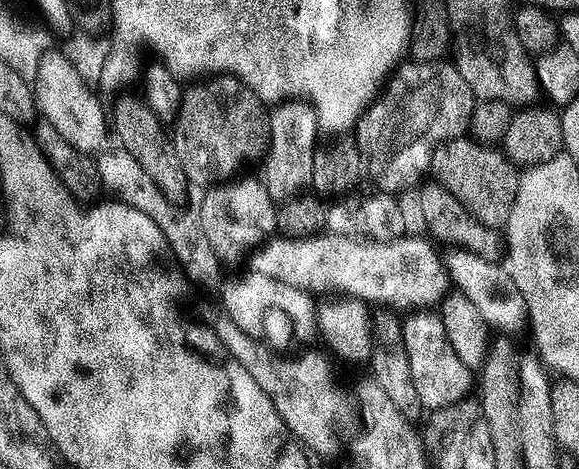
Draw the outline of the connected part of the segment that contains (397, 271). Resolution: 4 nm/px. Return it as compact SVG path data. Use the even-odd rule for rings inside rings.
M330 231L302 238L277 235L251 253L250 268L309 294L343 294L363 300L369 306L393 310L428 310L448 295L450 281L441 255L425 240L411 234L386 242L355 240Z

